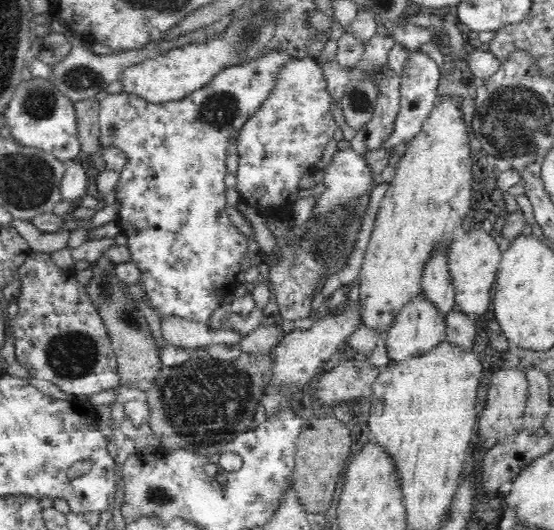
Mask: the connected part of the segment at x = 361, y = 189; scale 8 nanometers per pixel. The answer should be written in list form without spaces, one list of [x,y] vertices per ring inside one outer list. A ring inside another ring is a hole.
[[[352,147],[339,150],[333,161],[324,169],[326,190],[321,200],[317,200],[315,212],[327,213],[332,205],[357,199],[363,195],[371,195],[377,181],[372,178],[371,168],[363,155],[357,154]]]

